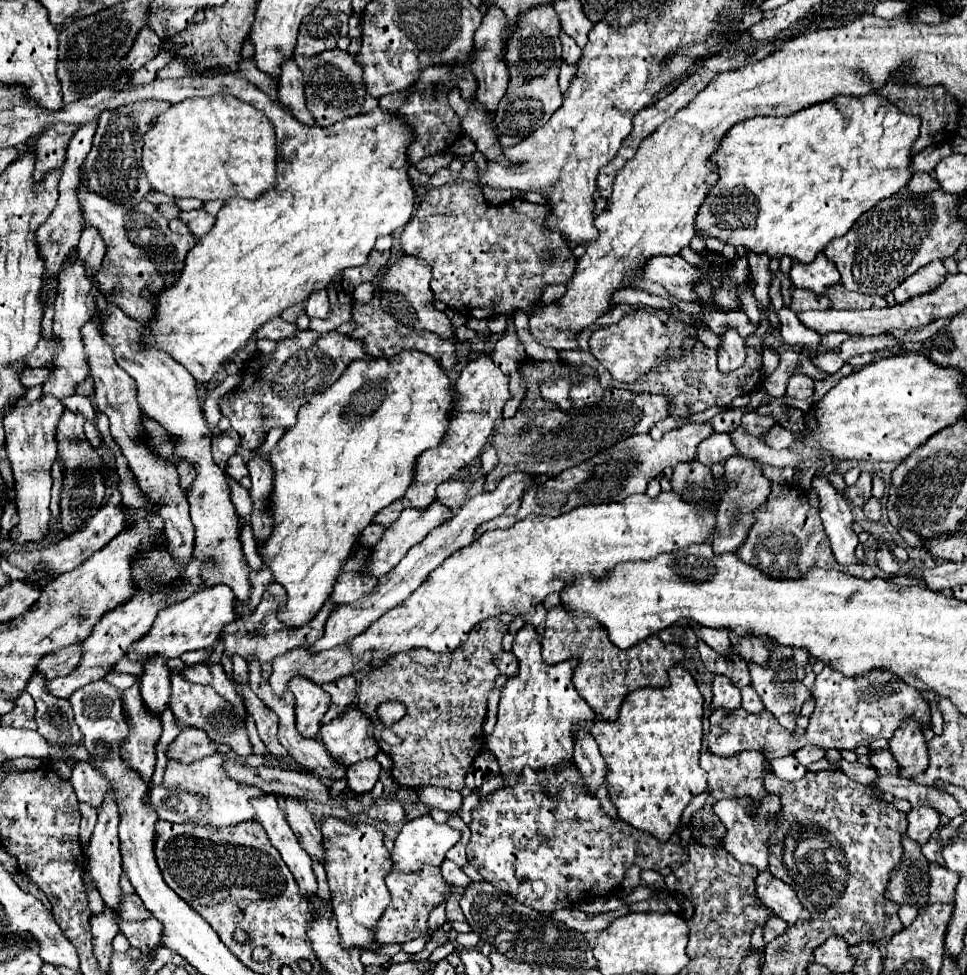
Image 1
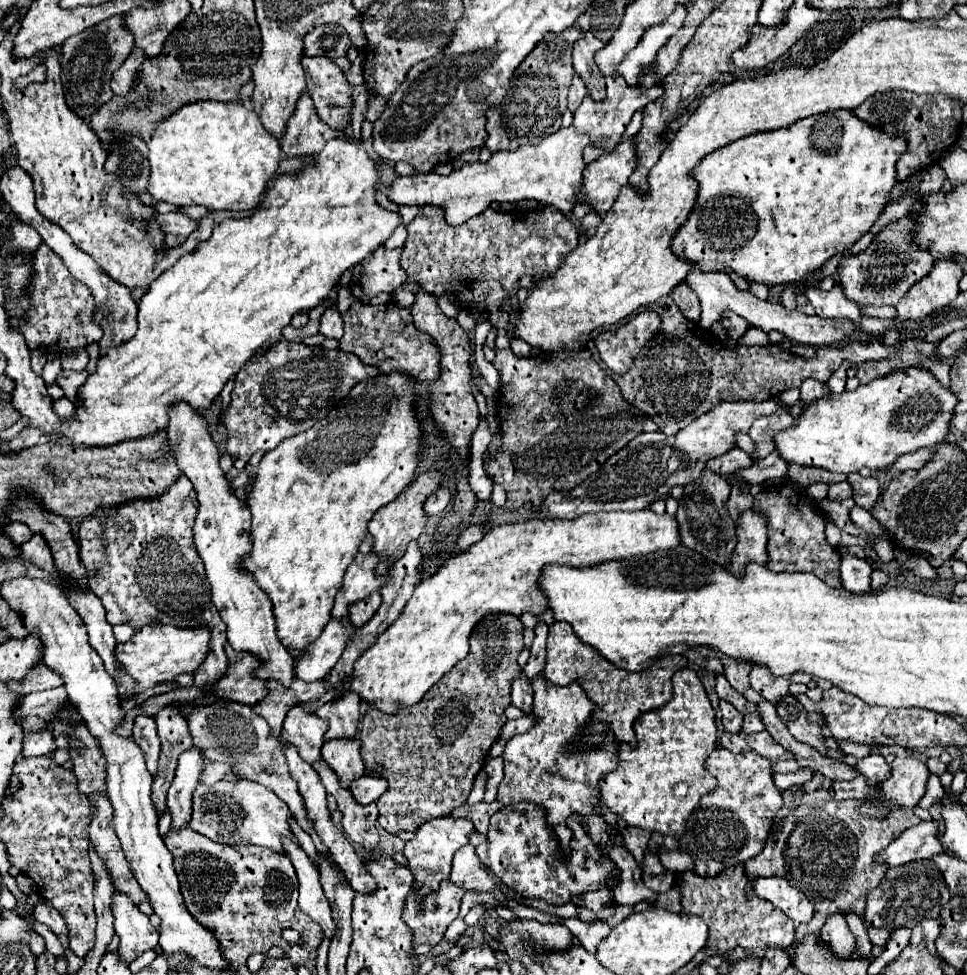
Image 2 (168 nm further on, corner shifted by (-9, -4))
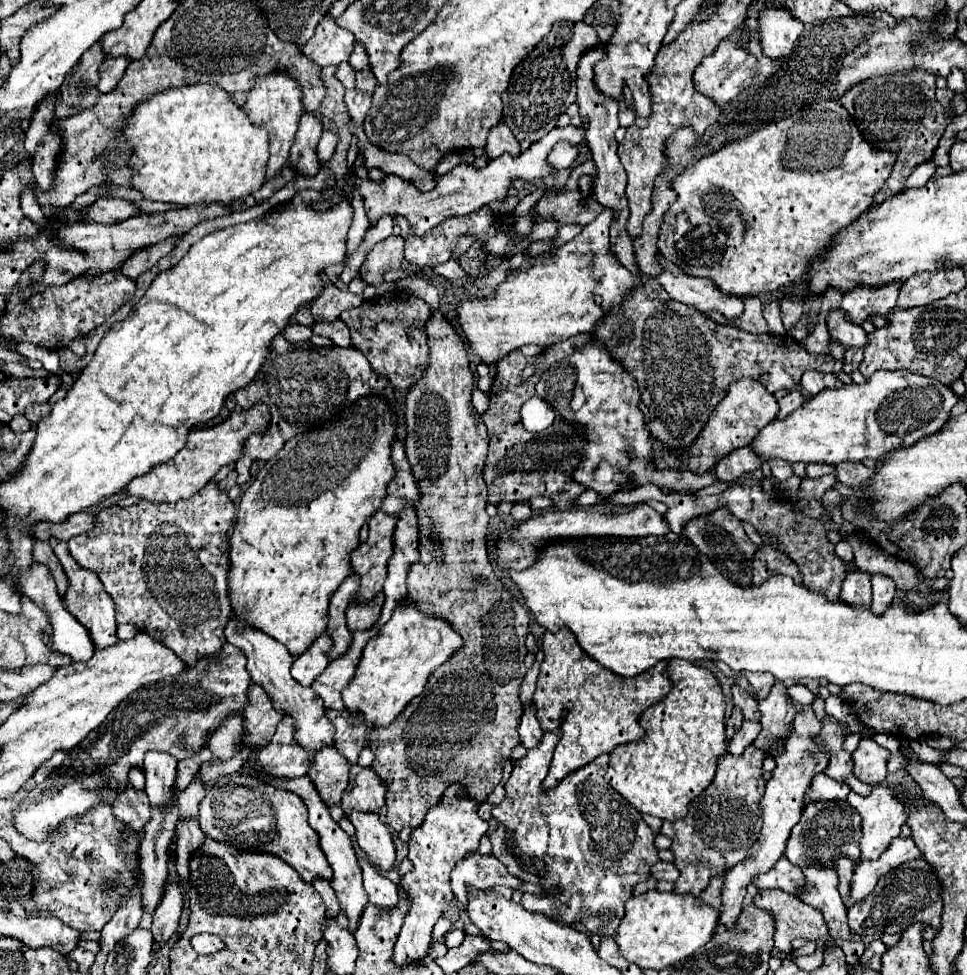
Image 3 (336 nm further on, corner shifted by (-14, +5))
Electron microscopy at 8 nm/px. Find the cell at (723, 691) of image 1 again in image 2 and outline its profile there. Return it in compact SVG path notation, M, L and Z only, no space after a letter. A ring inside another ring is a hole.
M720 702L720 710L722 710L722 724L726 732L740 732L742 728L742 712L734 710L734 706L730 706L730 702Z

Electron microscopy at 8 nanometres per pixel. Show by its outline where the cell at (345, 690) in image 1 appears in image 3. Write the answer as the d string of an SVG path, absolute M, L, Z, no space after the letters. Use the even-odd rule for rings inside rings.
M325 711L327 717L333 721L337 733L335 733L335 747L339 753L349 761L349 765L357 765L359 753L367 747L367 727L363 721L349 725L349 713L345 711Z

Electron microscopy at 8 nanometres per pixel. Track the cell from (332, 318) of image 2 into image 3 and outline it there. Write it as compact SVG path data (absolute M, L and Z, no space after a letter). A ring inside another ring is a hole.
M337 319L337 321L333 321L333 323L315 323L315 325L313 325L313 333L331 339L333 345L351 347L349 329L347 329L347 325L345 325L341 319Z

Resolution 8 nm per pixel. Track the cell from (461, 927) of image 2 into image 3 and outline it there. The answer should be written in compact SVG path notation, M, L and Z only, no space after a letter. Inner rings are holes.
M471 853L463 861L459 861L451 873L451 887L455 897L465 906L468 903L467 886L477 889L491 889L495 885L505 885L517 889L521 881L507 873L505 865L493 855Z

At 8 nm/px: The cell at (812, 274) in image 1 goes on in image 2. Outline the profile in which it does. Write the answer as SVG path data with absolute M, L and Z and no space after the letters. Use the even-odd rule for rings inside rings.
M814 272L810 274L810 278L804 280L804 294L810 300L810 304L814 306L816 314L820 318L834 318L834 320L852 320L856 326L860 322L860 306L854 306L854 302L850 302L846 298L846 294L842 294L842 284L834 284L832 290L822 290L820 284L820 274Z

